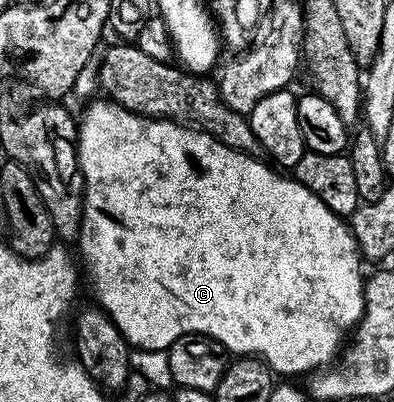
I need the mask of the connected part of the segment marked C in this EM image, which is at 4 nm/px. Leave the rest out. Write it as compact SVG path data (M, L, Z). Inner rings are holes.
M111 99L103 100L94 102L85 111L84 118L81 116L78 121L76 154L84 173L84 222L80 225L78 248L92 276L95 304L107 313L131 348L168 350L180 337L201 333L222 342L229 354L263 359L273 374L285 373L283 376L288 379L294 378L292 376L295 373L308 375L321 367L331 366L345 348L350 334L360 324L360 317L364 313L366 273L360 270L360 251L356 248L356 240L345 218L330 211L330 207L326 207L318 195L302 187L302 183L291 176L276 177L277 170L271 164L263 165L263 160L231 149L203 129L171 119L133 113Z

